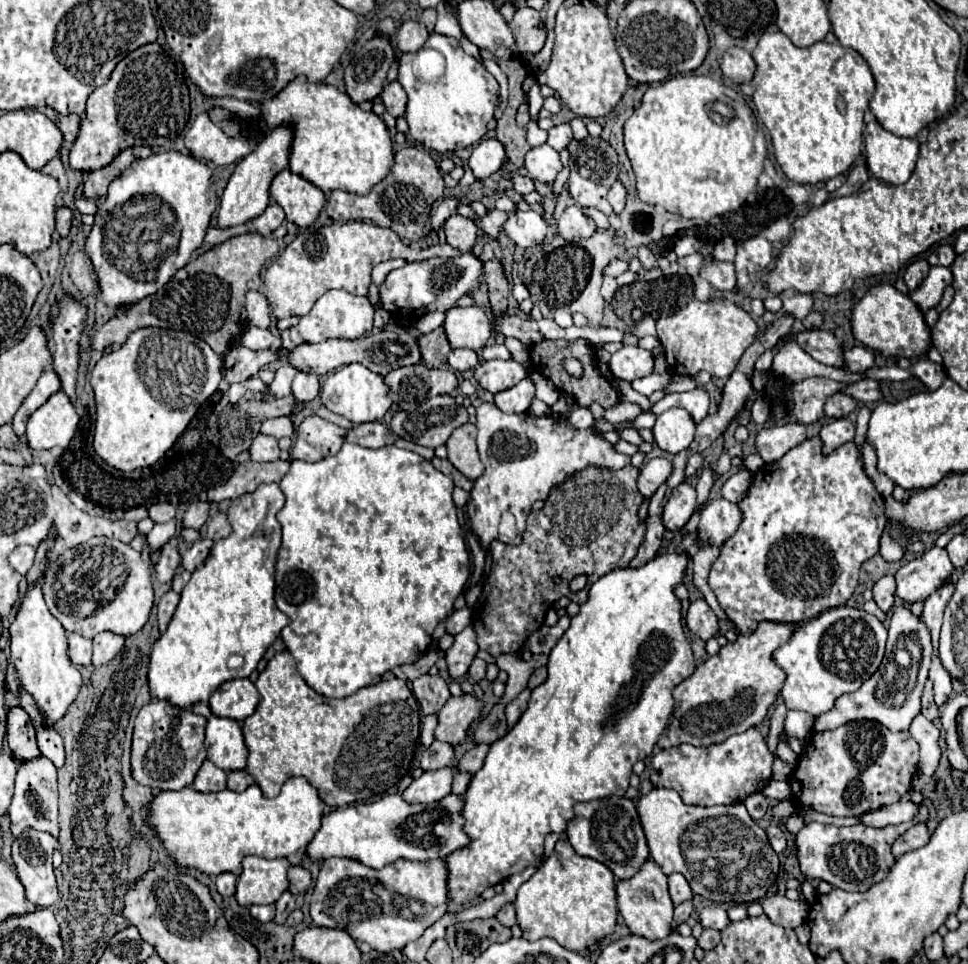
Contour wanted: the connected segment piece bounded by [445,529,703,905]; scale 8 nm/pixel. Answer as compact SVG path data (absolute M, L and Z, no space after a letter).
M681 529L673 531L673 541L671 545L661 553L657 555L655 559L651 559L649 563L645 563L643 567L639 569L615 569L607 575L603 575L599 581L595 581L591 585L591 591L589 591L589 601L585 601L579 609L579 613L571 619L571 625L569 629L561 635L561 639L557 641L557 645L551 649L551 669L549 669L549 663L547 663L547 671L549 671L549 677L545 683L541 683L539 687L533 689L533 695L529 699L529 707L527 711L521 715L521 719L517 721L517 725L505 735L501 737L499 741L495 741L491 747L489 747L489 753L485 757L485 763L483 767L473 773L471 781L469 781L469 787L463 795L463 809L461 809L461 815L465 817L465 827L463 831L469 835L469 843L467 847L463 849L457 849L455 853L447 855L445 857L445 865L447 865L447 895L449 895L449 901L455 901L457 905L471 905L471 901L481 895L487 887L493 887L495 883L499 881L505 881L507 877L515 875L515 873L521 873L527 865L535 863L541 855L543 855L543 839L547 833L563 833L565 827L567 827L567 821L573 819L573 807L575 803L579 801L593 801L593 799L603 799L603 797L609 797L609 795L619 795L623 797L627 787L629 787L629 777L631 777L631 767L635 761L639 759L645 759L661 731L667 727L669 723L669 715L671 715L671 709L673 709L673 689L685 681L687 677L693 675L695 671L695 663L693 663L693 651L691 651L691 645L683 633L683 625L681 625L681 603L679 599L673 595L673 585L681 583L683 579L683 573L685 573L685 567L687 567L687 561L701 549L703 545L697 541L697 535L695 533L689 533L689 535L683 535Z

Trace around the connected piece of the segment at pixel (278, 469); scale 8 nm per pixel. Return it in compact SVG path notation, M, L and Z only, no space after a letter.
M281 459L273 463L253 463L253 461L241 463L227 479L227 483L209 491L209 501L221 503L225 499L235 499L245 493L251 493L261 483L279 483L285 477L289 465L291 461L281 461Z

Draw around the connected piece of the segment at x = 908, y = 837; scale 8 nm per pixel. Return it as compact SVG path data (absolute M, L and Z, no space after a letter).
M919 823L919 825L913 825L907 833L903 833L895 843L893 843L893 855L895 857L901 857L903 853L907 851L915 851L923 845L929 843L929 831L927 831L927 825L925 823Z

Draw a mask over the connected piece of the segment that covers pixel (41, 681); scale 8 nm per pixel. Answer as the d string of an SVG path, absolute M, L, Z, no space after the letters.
M43 575L33 585L29 585L27 593L23 595L19 611L9 625L9 649L23 689L31 693L39 703L39 709L47 713L47 725L53 725L67 713L67 707L75 701L81 687L81 673L69 661L65 629L51 615L43 599L41 581Z

